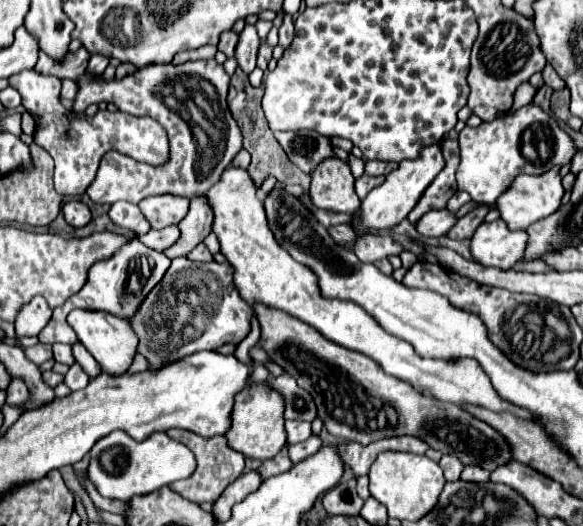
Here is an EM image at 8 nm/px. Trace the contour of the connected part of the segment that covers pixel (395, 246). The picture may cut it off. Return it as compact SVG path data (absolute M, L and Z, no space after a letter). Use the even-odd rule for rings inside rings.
M365 233L365 237L357 239L353 251L359 257L359 261L363 261L363 263L375 263L375 261L379 261L383 257L401 255L405 249L403 249L401 243L393 241L389 235Z

